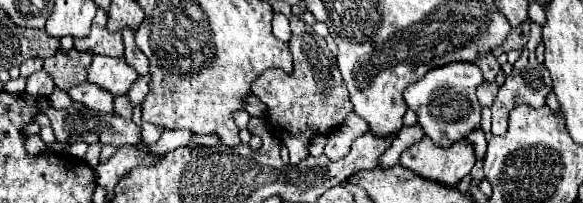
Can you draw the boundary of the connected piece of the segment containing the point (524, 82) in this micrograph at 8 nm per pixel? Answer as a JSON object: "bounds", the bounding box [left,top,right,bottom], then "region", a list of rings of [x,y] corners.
{"bounds":[492,23,552,135],"region":[[[530,23],[530,39],[528,39],[528,43],[526,43],[524,49],[522,49],[520,61],[514,63],[512,75],[506,77],[504,85],[502,85],[500,91],[498,91],[498,97],[496,97],[494,103],[492,103],[492,133],[494,133],[494,135],[504,135],[504,133],[506,133],[510,109],[514,109],[516,105],[522,105],[522,103],[528,103],[528,105],[532,105],[532,107],[540,107],[540,105],[544,105],[546,95],[552,91],[552,77],[550,77],[548,69],[546,69],[542,63],[538,63],[536,57],[534,57],[534,51],[536,51],[538,43],[542,41],[540,33],[542,33],[542,27],[536,25],[536,23]]]}

